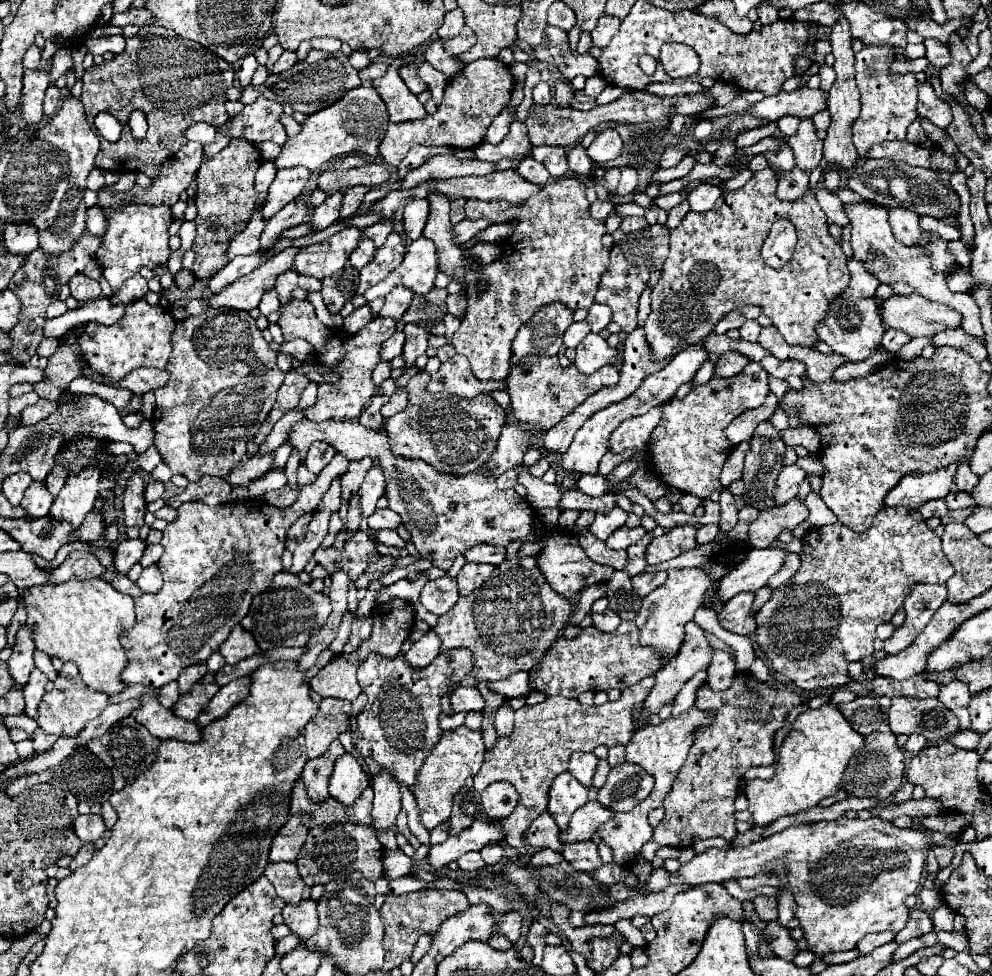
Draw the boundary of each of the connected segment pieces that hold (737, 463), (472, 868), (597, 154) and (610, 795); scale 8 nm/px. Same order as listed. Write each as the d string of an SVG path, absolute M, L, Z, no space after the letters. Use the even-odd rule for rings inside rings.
M743 441L741 445L735 445L733 451L729 453L729 461L723 465L723 471L721 471L721 485L723 487L729 487L735 479L741 479L743 459L745 459L745 453L749 451L749 447L751 447L751 441Z
M469 851L469 853L465 853L463 857L457 859L457 865L459 865L459 869L465 871L465 873L477 873L477 871L481 871L481 869L485 867L479 851Z
M607 127L607 129L601 129L597 133L597 137L593 139L593 143L587 147L587 153L593 161L597 163L603 163L603 161L613 161L621 155L621 149L623 149L623 141L617 133L615 127Z
M623 763L611 769L605 785L599 789L597 801L613 811L631 811L653 789L653 777L645 769Z

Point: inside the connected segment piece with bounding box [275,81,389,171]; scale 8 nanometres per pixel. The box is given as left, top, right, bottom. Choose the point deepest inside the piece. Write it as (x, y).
(356, 124)

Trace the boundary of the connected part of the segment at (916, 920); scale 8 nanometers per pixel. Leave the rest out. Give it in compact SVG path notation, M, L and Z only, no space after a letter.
M913 909L909 913L907 925L895 935L895 941L897 943L905 943L905 941L915 939L915 937L921 937L921 935L925 935L929 931L933 931L933 923L931 923L929 915L925 911L921 911L921 909Z

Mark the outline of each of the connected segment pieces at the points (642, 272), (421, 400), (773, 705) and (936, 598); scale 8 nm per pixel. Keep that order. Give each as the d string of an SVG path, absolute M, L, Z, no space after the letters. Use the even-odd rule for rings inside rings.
M651 225L641 231L633 231L625 235L623 241L613 245L611 263L607 271L601 275L599 289L595 295L597 303L611 307L613 323L621 327L623 333L631 333L637 327L637 301L651 277L653 271L661 271L663 263L669 255L669 229L665 225Z
M417 371L409 383L409 405L387 419L385 433L395 455L423 459L441 473L465 475L481 467L497 445L501 427L505 425L505 409L491 395L477 395L475 399L461 399L447 393L429 393L425 387L431 375Z
M737 673L731 681L731 687L721 693L713 693L703 683L695 693L693 707L705 709L705 713L709 713L709 717L713 717L713 721L709 725L705 725L705 729L697 729L697 733L693 733L695 739L693 739L689 757L687 757L685 765L681 767L677 779L673 781L671 791L667 793L665 801L663 801L665 817L655 827L649 843L641 849L643 857L647 861L653 861L653 853L665 845L685 849L685 847L691 847L693 843L697 843L701 839L709 839L709 837L723 837L723 839L731 841L737 835L735 817L733 817L733 813L735 813L733 801L739 793L739 783L741 783L745 771L753 765L773 765L775 763L773 737L775 737L777 729L783 727L789 711L801 703L803 703L803 697L799 693L795 693L791 687L779 689L779 687L775 687L773 681L757 681L751 673Z
M917 584L907 595L903 609L907 613L903 625L895 627L893 635L885 641L885 653L895 655L909 647L935 613L935 609L947 599L945 584Z

